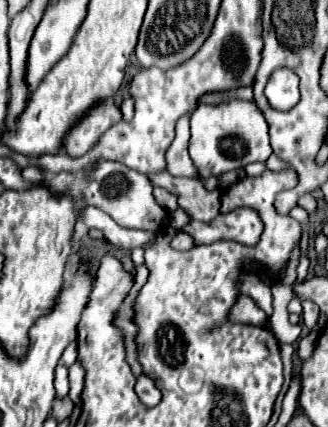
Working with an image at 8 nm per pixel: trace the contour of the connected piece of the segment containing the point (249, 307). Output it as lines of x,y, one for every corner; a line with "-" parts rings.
239,296
237,304
231,310
233,320
237,322
245,322
245,324
255,324
255,326
263,326
267,320
267,314
257,306
257,302
249,296

